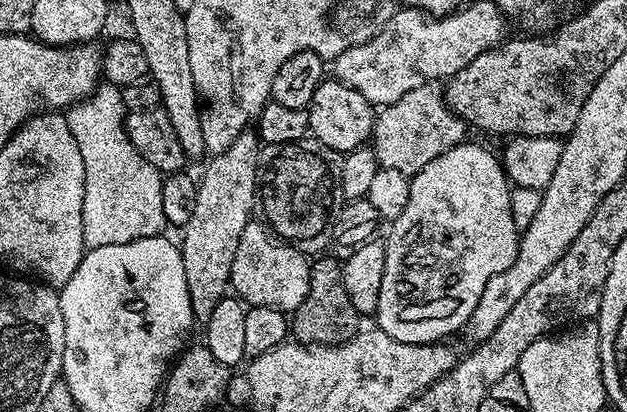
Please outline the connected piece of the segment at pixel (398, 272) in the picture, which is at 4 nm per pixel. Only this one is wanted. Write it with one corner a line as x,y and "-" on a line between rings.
466,141
447,149
447,153
435,157
431,165
423,165
423,169
419,169
419,173
410,178
407,209
403,209
403,213
399,213
399,217
392,220
390,227
393,228
390,229
389,236
384,236
383,239
385,272
383,273
383,285
379,285
379,303
375,312
376,326
380,331
387,333
387,337
395,337
395,341
400,343
436,343
448,340
450,338
448,335
453,335
456,331
458,334
464,328
471,313
475,313
475,305
479,305
479,297
483,297
483,289
487,281
491,281
495,273
506,271
517,259
519,232
514,225
511,213
510,190
511,184
505,174
502,160
498,156
496,159
487,148
480,147
479,144
472,143
472,141

